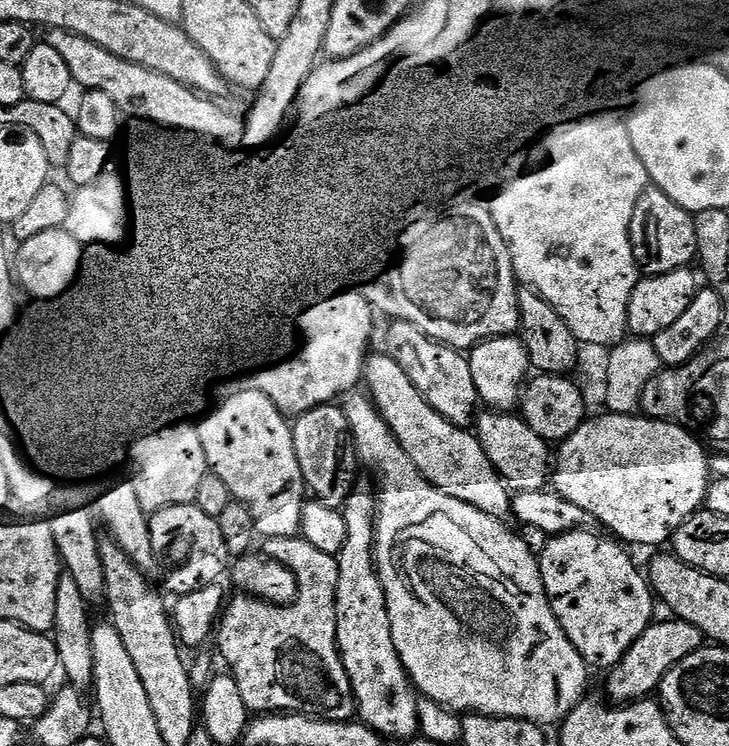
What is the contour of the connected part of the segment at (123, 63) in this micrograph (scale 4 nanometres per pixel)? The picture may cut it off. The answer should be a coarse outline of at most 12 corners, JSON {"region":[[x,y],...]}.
{"region":[[58,28],[81,89],[125,117],[243,145],[215,99]]}

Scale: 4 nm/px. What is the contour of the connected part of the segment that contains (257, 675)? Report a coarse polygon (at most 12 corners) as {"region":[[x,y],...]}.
{"region":[[304,537],[263,555],[293,604],[236,594],[220,656],[249,713],[351,720],[338,562]]}

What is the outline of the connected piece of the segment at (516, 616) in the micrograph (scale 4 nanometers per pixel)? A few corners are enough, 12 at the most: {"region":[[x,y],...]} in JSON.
{"region":[[363,391],[376,568],[423,699],[555,725],[585,699],[523,535],[410,462]]}

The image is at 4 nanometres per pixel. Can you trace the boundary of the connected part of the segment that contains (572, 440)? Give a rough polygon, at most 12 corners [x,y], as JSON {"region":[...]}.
{"region":[[597,415],[550,484],[625,545],[704,508],[710,456],[683,424]]}

